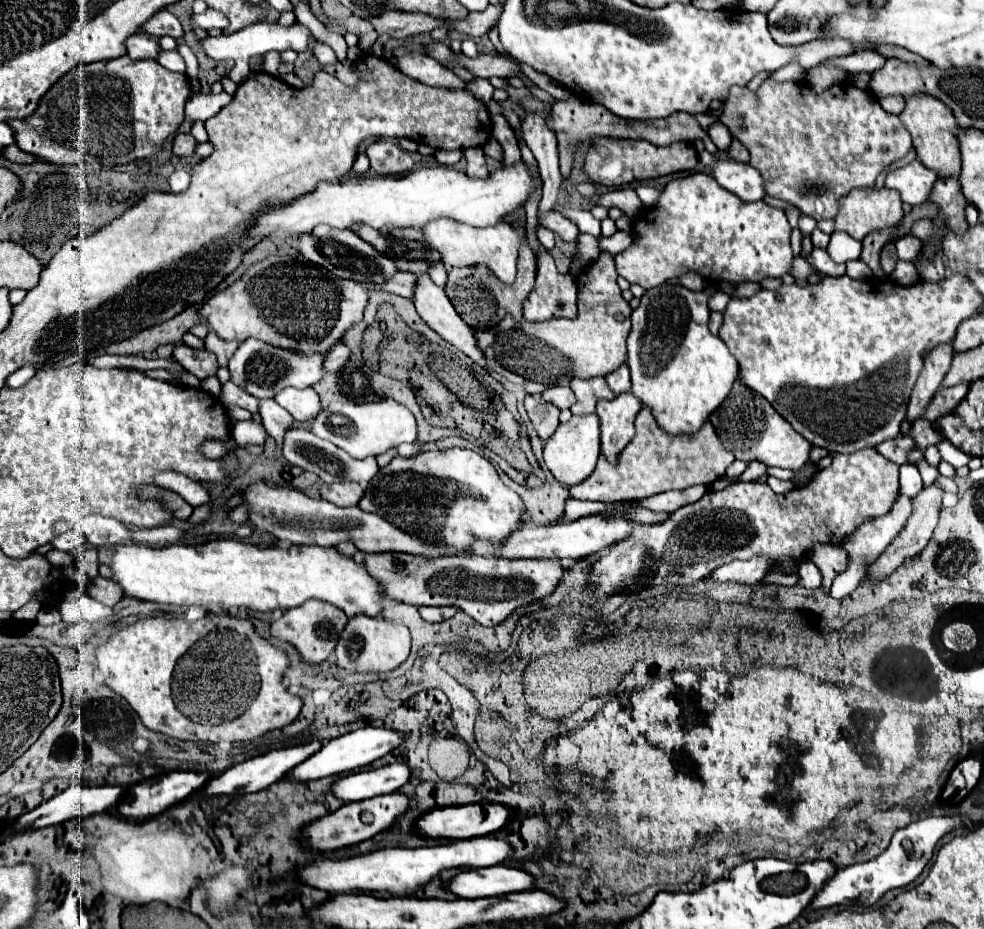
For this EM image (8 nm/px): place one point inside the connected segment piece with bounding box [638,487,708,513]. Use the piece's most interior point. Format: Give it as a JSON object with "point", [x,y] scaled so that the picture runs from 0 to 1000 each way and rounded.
{"point":[678,540]}

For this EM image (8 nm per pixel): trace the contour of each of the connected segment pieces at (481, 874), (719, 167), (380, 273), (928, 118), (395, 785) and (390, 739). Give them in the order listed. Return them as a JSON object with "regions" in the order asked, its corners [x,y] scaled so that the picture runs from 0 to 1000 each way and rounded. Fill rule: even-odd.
{"regions":[[[[502,931],[502,933],[470,938],[455,948],[453,957],[463,966],[488,968],[488,966],[502,966],[524,959],[539,959],[541,950],[543,946],[535,938],[514,931]]],[[[717,161],[710,165],[710,170],[717,180],[724,182],[722,188],[728,193],[728,197],[750,210],[754,216],[772,216],[778,210],[774,191],[760,175],[750,175],[746,171],[726,171]]],[[[323,242],[315,253],[303,255],[301,266],[313,281],[317,281],[333,292],[339,292],[348,300],[358,300],[362,305],[386,307],[392,300],[396,300],[396,296],[404,294],[404,287],[402,287],[402,283],[398,283],[398,279],[394,279],[386,270],[380,270],[380,266],[376,266],[376,262],[368,259],[356,247],[339,247],[335,242]]],[[[927,102],[921,107],[921,117],[915,122],[917,135],[927,145],[931,169],[939,180],[945,180],[953,191],[974,191],[976,188],[976,160],[972,150],[972,128],[967,119],[947,102]]],[[[400,821],[382,830],[366,830],[346,836],[335,845],[335,854],[350,864],[370,862],[404,851],[411,843],[415,843],[415,836],[417,828],[411,821]]],[[[370,783],[358,789],[352,789],[343,795],[333,798],[331,802],[327,802],[327,806],[323,806],[319,813],[315,813],[315,817],[309,817],[307,821],[303,821],[297,830],[291,832],[291,839],[303,839],[303,841],[315,841],[315,839],[327,839],[327,836],[337,836],[337,834],[346,834],[364,826],[372,826],[378,819],[390,815],[392,811],[396,811],[398,806],[402,806],[407,800],[411,798],[411,791],[398,785],[384,785],[384,783]]]]}

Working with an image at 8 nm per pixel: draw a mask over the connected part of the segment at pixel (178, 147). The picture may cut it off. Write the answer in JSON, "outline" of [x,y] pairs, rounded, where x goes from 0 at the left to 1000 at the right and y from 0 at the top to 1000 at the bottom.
{"outline":[[[183,143],[183,145],[179,145],[179,150],[177,150],[177,167],[181,167],[181,169],[191,169],[191,167],[195,167],[197,165],[197,160],[199,160],[199,150],[193,145],[193,143]]]}

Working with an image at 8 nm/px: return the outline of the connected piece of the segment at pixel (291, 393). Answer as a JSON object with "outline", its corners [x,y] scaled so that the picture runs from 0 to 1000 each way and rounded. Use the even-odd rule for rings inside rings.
{"outline":[[[291,417],[278,429],[301,453],[317,453],[327,442],[325,427],[323,427],[323,423],[317,417],[307,419],[307,421],[305,419],[299,419],[299,417]]]}

